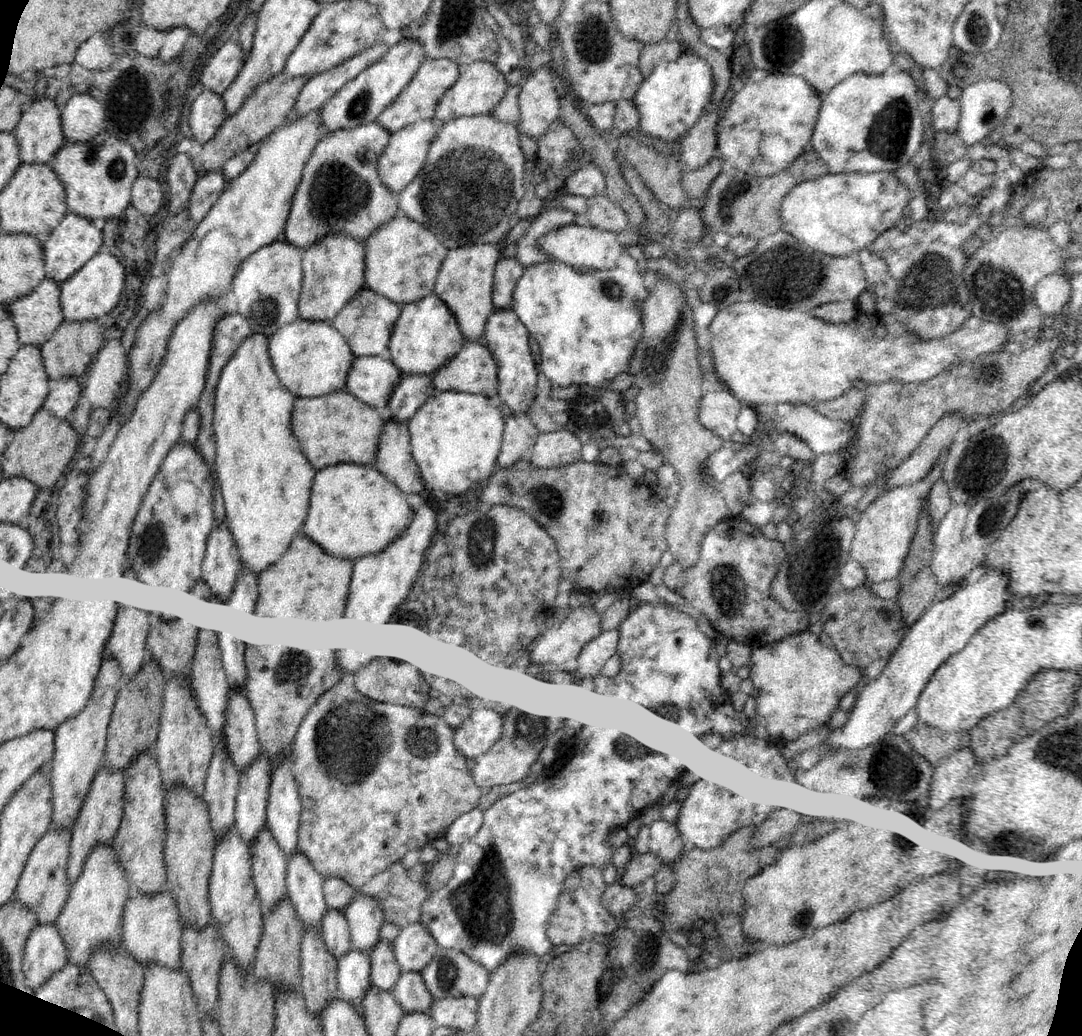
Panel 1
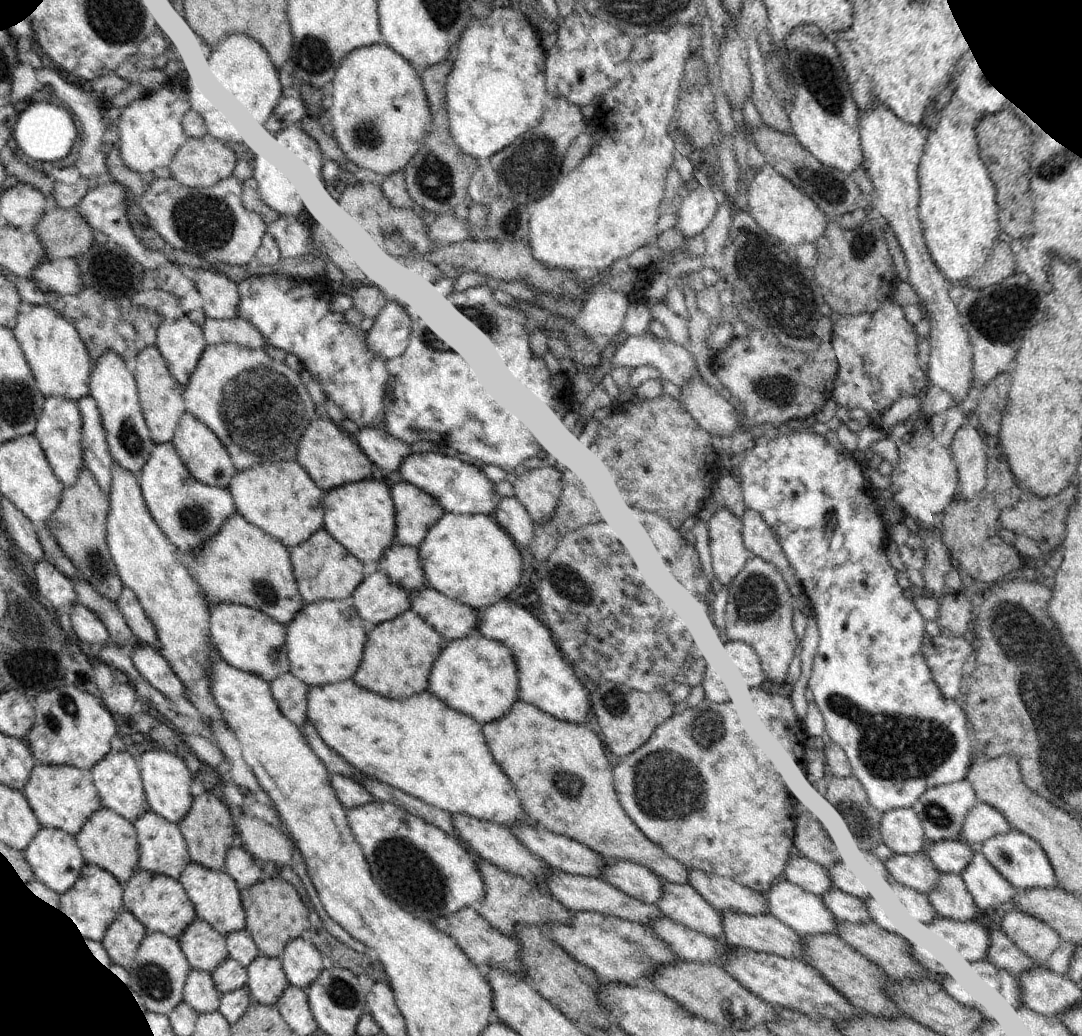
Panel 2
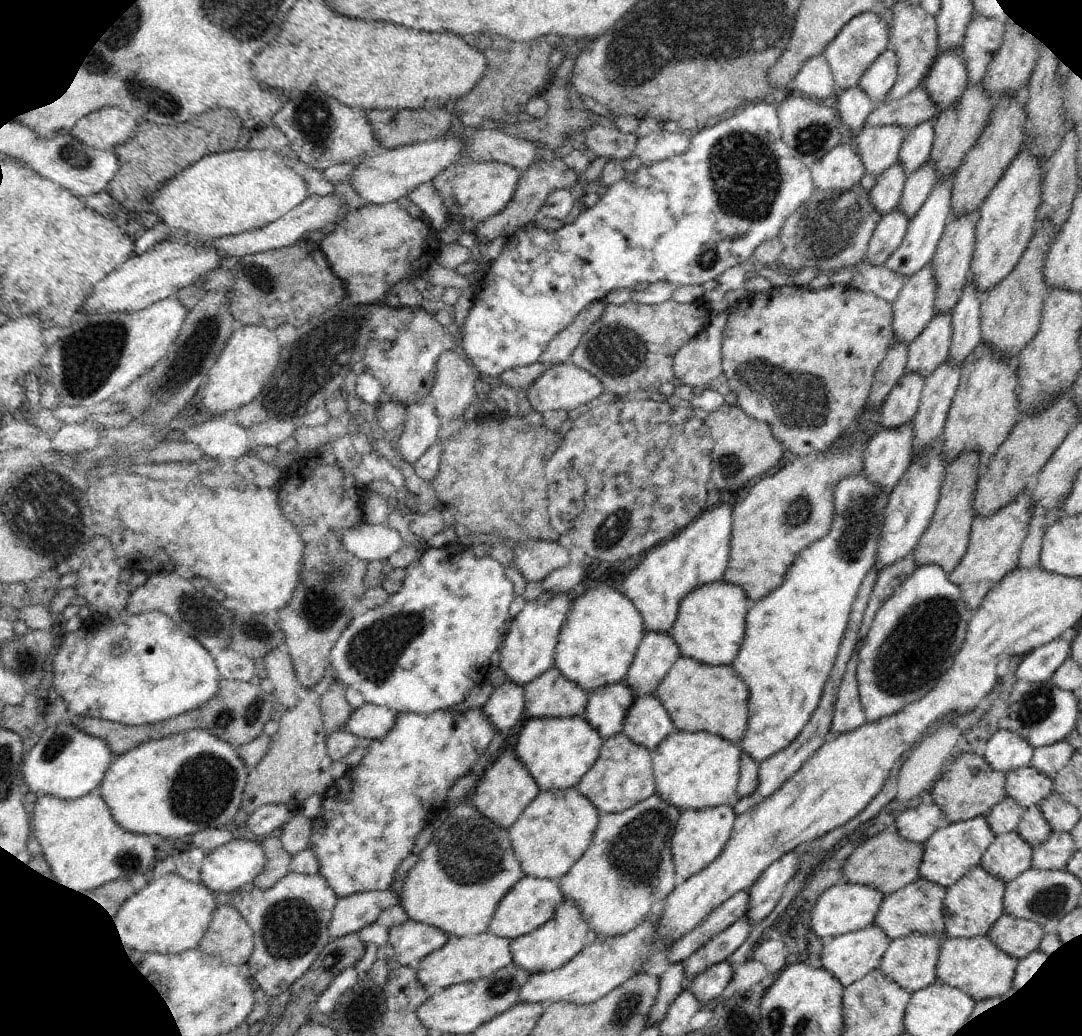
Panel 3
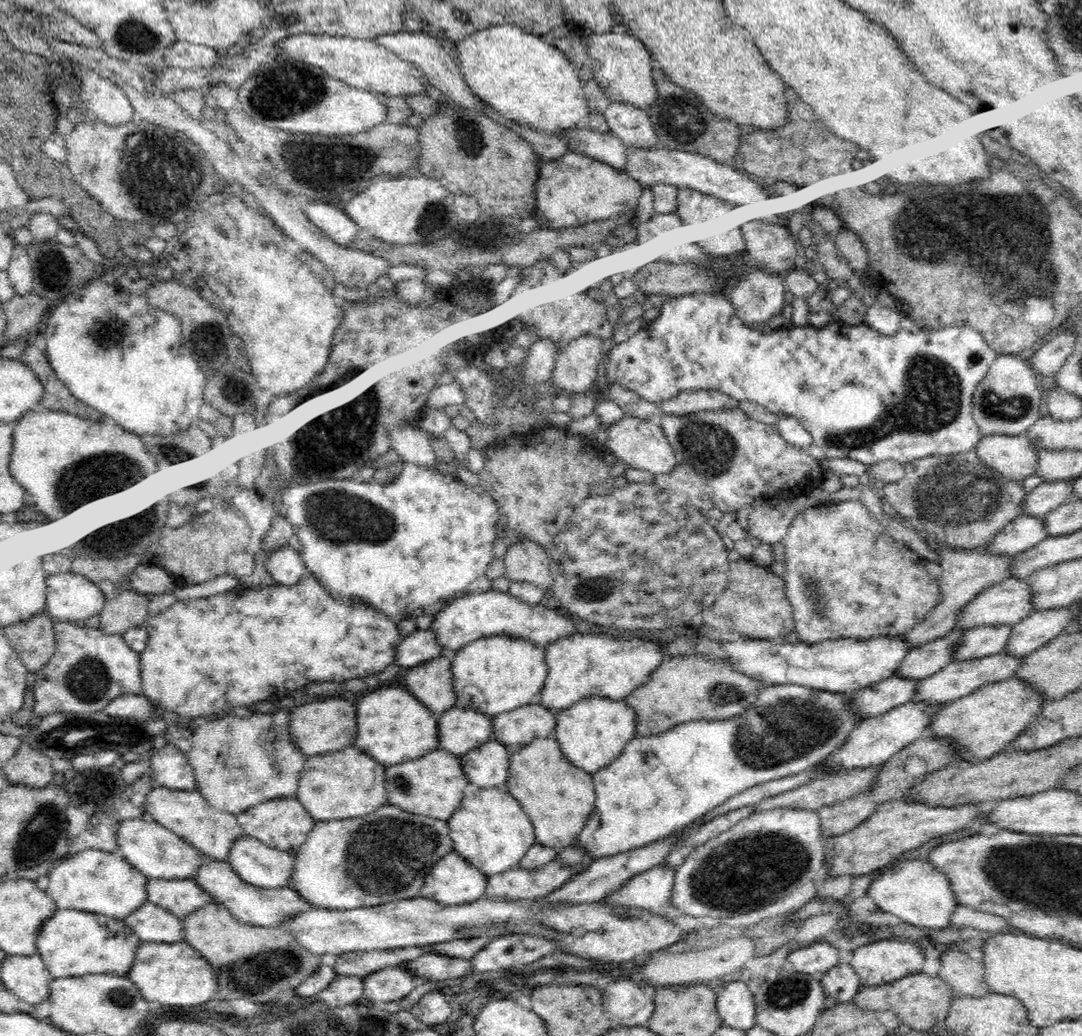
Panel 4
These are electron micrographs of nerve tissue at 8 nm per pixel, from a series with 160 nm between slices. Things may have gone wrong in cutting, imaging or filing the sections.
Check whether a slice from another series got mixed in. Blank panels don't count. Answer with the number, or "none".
none

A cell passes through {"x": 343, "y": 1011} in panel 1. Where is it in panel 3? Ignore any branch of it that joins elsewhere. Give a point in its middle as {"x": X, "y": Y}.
{"x": 947, "y": 81}

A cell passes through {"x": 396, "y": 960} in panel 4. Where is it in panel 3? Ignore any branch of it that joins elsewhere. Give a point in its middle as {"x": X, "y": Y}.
{"x": 673, "y": 981}

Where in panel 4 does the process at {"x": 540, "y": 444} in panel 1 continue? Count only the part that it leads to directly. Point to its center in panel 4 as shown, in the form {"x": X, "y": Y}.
{"x": 526, "y": 561}

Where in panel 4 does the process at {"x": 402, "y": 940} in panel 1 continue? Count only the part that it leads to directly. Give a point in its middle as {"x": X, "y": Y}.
{"x": 1015, "y": 458}

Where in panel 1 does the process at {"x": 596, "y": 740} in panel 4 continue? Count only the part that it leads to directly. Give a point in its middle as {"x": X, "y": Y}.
{"x": 354, "y": 511}

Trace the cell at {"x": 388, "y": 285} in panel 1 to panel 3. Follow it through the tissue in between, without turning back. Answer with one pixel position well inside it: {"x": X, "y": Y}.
{"x": 553, "y": 833}

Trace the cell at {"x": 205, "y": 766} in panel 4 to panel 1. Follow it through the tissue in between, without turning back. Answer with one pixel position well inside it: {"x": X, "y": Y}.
{"x": 470, "y": 183}

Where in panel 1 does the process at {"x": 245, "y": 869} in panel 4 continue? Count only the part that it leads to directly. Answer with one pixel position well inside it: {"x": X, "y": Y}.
{"x": 340, "y": 191}

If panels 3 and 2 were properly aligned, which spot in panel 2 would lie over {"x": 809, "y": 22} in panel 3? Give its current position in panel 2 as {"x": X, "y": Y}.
{"x": 1059, "y": 825}

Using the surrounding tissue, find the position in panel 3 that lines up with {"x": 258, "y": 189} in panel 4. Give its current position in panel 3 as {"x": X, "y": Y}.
{"x": 124, "y": 459}

